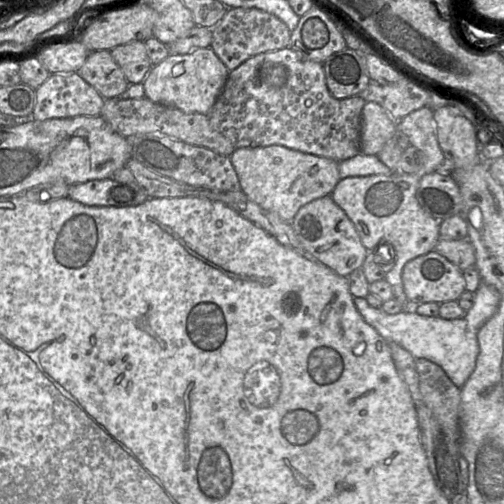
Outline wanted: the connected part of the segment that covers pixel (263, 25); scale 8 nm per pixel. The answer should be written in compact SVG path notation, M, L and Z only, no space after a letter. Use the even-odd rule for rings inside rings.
M228 8L224 17L211 30L210 48L229 71L255 55L288 48L290 45L291 31L287 25L277 16L257 8Z

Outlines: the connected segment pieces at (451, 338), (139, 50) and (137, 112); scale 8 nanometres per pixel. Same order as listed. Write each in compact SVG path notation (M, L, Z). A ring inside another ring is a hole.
M481 283L474 292L472 307L462 318L452 320L439 316L422 316L417 314L413 308L390 315L381 308L371 307L365 298L354 297L353 300L366 323L372 326L386 342L400 345L415 359L423 358L439 365L453 384L461 389L476 365L479 354L478 331L496 313L500 295L494 287Z
M132 41L128 44L117 46L110 52L129 84L142 83L152 68L152 63L143 41Z
M121 97L107 99L100 112L100 116L113 131L125 138L136 134L164 133L187 144L204 147L228 157L236 149L229 139L210 125L206 114L184 113L177 108L154 103L146 97L137 99L122 99Z

